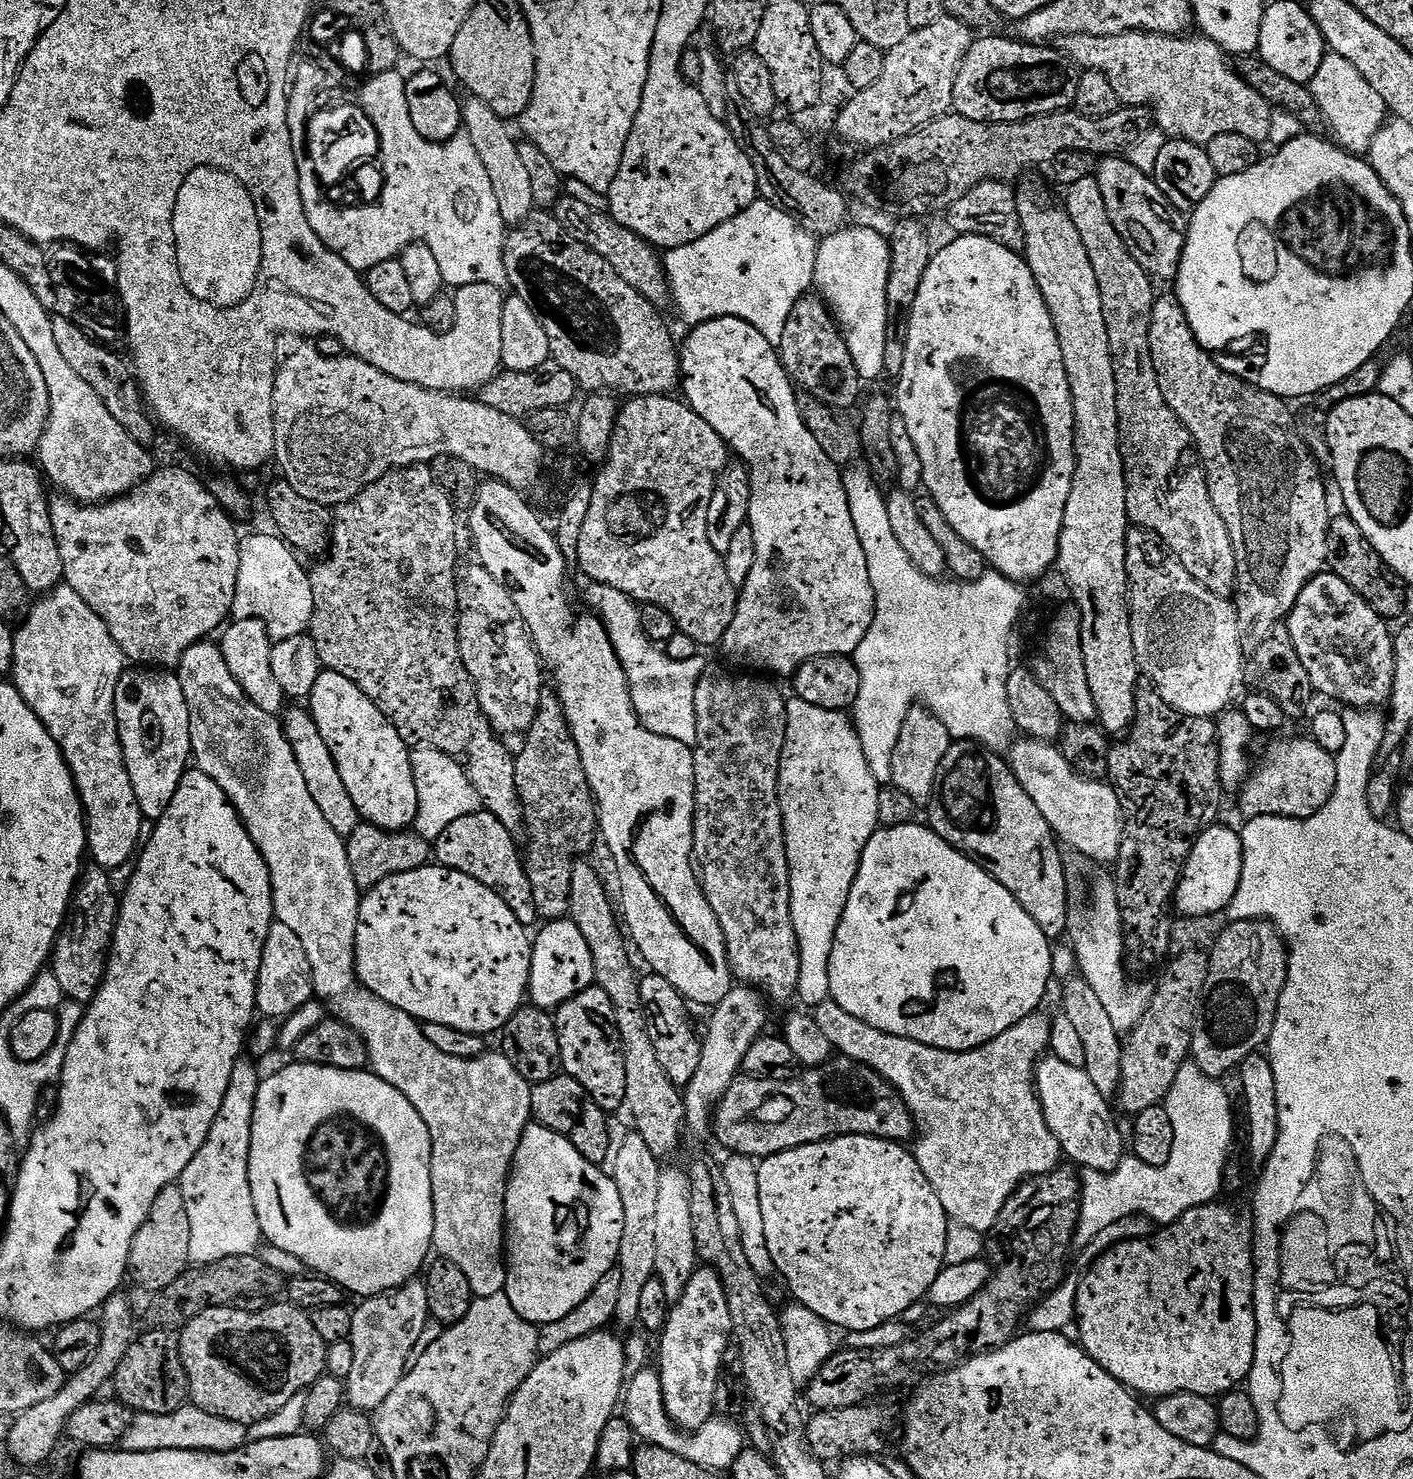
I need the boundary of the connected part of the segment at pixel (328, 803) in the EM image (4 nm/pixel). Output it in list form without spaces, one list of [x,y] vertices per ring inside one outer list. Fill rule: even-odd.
[[[304,706],[292,707],[283,713],[282,723],[286,738],[294,750],[294,758],[298,758],[298,767],[302,769],[302,775],[306,778],[306,787],[309,788],[314,802],[318,802],[318,810],[322,810],[326,822],[330,822],[330,826],[334,826],[334,830],[346,838],[362,822],[354,806],[354,798],[346,794],[342,774],[338,774],[338,766],[334,766],[334,754],[330,754],[330,746],[326,746],[322,734],[318,734],[318,726],[311,711]]]

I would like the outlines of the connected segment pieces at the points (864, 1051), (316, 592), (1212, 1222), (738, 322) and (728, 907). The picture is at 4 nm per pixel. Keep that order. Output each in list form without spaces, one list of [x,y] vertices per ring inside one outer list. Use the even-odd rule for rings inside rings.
[[[831,998],[819,1004],[814,1010],[818,1027],[821,1028],[822,1034],[826,1034],[826,1038],[830,1038],[833,1049],[839,1055],[846,1056],[849,1060],[859,1064],[864,1064],[870,1070],[877,1072],[887,1084],[891,1084],[895,1088],[896,1095],[902,1097],[906,1102],[912,1119],[916,1121],[916,1132],[918,1133],[914,1140],[914,1145],[916,1144],[916,1148],[914,1147],[916,1161],[922,1170],[922,1174],[926,1174],[930,1186],[934,1186],[934,1194],[938,1194],[938,1202],[942,1202],[949,1221],[962,1226],[970,1226],[974,1230],[985,1234],[991,1232],[1002,1206],[1006,1206],[1008,1199],[1015,1194],[1016,1189],[1025,1180],[1052,1172],[1055,1168],[1061,1167],[1062,1164],[1060,1143],[1058,1138],[1054,1138],[1050,1126],[1046,1126],[1046,1118],[1040,1105],[1040,1095],[1036,1093],[1036,1065],[1044,1059],[1049,1051],[1051,1042],[1052,1020],[1048,1016],[1047,1018],[1044,1017],[1042,1013],[1043,1011],[1040,1010],[1031,1012],[1026,1018],[1022,1018],[1022,1022],[1010,1026],[1010,1030],[998,1034],[998,1038],[986,1042],[980,1048],[975,1048],[969,1052],[951,1052],[950,1050],[938,1050],[934,1046],[926,1046],[922,1042],[914,1042],[910,1038],[898,1038],[894,1034],[886,1034],[882,1030],[874,1030],[874,1026],[866,1026],[866,1022],[858,1022],[858,1018],[854,1018],[854,1014],[846,1014],[846,1010],[842,1010],[842,1006],[838,1006]]]
[[[415,464],[409,468],[395,468],[394,471],[378,478],[378,482],[366,486],[366,490],[359,492],[353,500],[339,505],[334,512],[330,551],[327,553],[326,559],[320,562],[325,562],[325,564],[318,565],[316,569],[312,568],[310,572],[315,606],[310,635],[314,646],[318,646],[318,658],[321,665],[327,671],[342,674],[342,678],[350,678],[350,682],[354,682],[354,686],[358,686],[358,690],[362,690],[362,694],[366,694],[366,698],[370,698],[370,702],[374,702],[374,706],[378,706],[378,710],[382,710],[384,717],[395,726],[398,734],[407,744],[433,748],[439,752],[445,752],[448,756],[456,757],[464,768],[466,778],[470,778],[470,786],[474,786],[483,811],[494,814],[494,818],[498,818],[498,822],[502,822],[502,826],[506,826],[506,830],[510,830],[513,834],[520,834],[524,832],[524,811],[520,805],[518,790],[516,789],[515,755],[511,751],[508,753],[507,746],[503,744],[505,741],[498,738],[491,722],[484,716],[483,710],[479,706],[475,682],[471,680],[471,676],[460,657],[459,626],[457,624],[457,608],[460,603],[456,597],[456,571],[458,567],[458,559],[456,560],[456,515],[458,515],[456,505],[448,497],[446,490],[442,490],[442,486],[438,486],[431,467],[427,464]]]
[[[1206,1202],[1202,1206],[1190,1209],[1186,1214],[1179,1216],[1174,1223],[1161,1227],[1154,1238],[1126,1240],[1123,1244],[1107,1249],[1103,1253],[1104,1257],[1080,1280],[1080,1288],[1076,1291],[1074,1321],[1075,1327],[1077,1329],[1080,1327],[1080,1337],[1078,1337],[1080,1347],[1090,1358],[1094,1358],[1094,1362],[1098,1362],[1098,1366],[1102,1366],[1102,1370],[1106,1370],[1106,1374],[1110,1374],[1119,1384],[1123,1384],[1125,1388],[1141,1397],[1159,1398],[1173,1396],[1179,1392],[1189,1392],[1199,1396],[1219,1398],[1226,1392],[1239,1389],[1247,1381],[1252,1369],[1256,1353],[1254,1282],[1258,1271],[1258,1265],[1252,1261],[1252,1244],[1254,1245],[1252,1224],[1245,1217],[1244,1221],[1234,1209],[1227,1208],[1224,1204],[1212,1203]]]
[[[718,316],[715,320],[705,324],[695,325],[689,332],[692,333],[685,338],[684,344],[682,340],[682,347],[679,349],[682,392],[684,388],[683,399],[702,419],[710,422],[710,426],[714,426],[714,430],[723,438],[724,443],[735,455],[737,452],[741,456],[737,457],[746,465],[750,478],[750,510],[748,511],[747,527],[754,530],[756,561],[754,562],[754,570],[750,570],[750,578],[746,578],[743,588],[739,589],[734,622],[730,622],[730,630],[726,630],[722,641],[724,656],[729,660],[727,663],[737,669],[751,670],[756,674],[792,678],[807,660],[813,660],[819,656],[851,657],[858,650],[858,642],[862,642],[862,638],[866,638],[866,630],[870,630],[870,626],[874,622],[876,595],[874,594],[874,586],[870,582],[870,566],[866,562],[866,550],[862,550],[862,542],[858,542],[858,530],[854,526],[854,518],[850,518],[850,502],[846,498],[841,469],[826,456],[822,447],[818,446],[817,439],[807,429],[807,424],[803,421],[803,415],[796,401],[797,389],[794,387],[792,377],[788,375],[784,365],[780,363],[777,345],[762,338],[762,334],[758,330],[754,330],[754,326],[750,326],[750,322],[729,316]]]
[[[709,667],[694,690],[696,743],[692,757],[694,758],[694,778],[696,779],[696,825],[694,826],[692,855],[698,865],[698,879],[700,885],[704,887],[706,902],[710,902],[710,910],[714,910],[714,914],[722,926],[722,934],[728,951],[728,964],[732,967],[733,977],[741,985],[759,990],[769,1001],[793,999],[798,986],[800,947],[798,938],[794,934],[794,922],[790,918],[790,866],[786,858],[784,819],[780,809],[780,787],[778,786],[782,746],[786,742],[786,710],[788,709],[786,696],[783,696],[774,685],[767,684],[767,682],[772,683],[767,679],[724,668]]]

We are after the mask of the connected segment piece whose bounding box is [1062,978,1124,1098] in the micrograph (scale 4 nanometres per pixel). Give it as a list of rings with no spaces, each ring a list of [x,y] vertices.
[[[1082,978],[1068,980],[1064,984],[1064,1006],[1062,1013],[1070,1018],[1071,1024],[1078,1030],[1080,1041],[1083,1043],[1083,1052],[1086,1053],[1086,1062],[1083,1068],[1090,1074],[1090,1082],[1094,1082],[1098,1094],[1112,1098],[1119,1093],[1120,1079],[1122,1078],[1122,1054],[1124,1045],[1122,1034],[1114,1030],[1114,1022],[1110,1022],[1102,1001],[1094,994],[1090,982]]]

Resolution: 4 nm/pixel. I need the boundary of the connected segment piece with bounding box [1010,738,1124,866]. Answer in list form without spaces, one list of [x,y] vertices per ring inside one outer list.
[[[1020,738],[1010,749],[1010,763],[1018,782],[1030,794],[1034,806],[1050,822],[1052,831],[1061,845],[1073,848],[1085,861],[1115,865],[1120,856],[1124,818],[1120,799],[1111,783],[1081,776],[1066,762],[1063,752],[1055,743],[1046,740]]]

